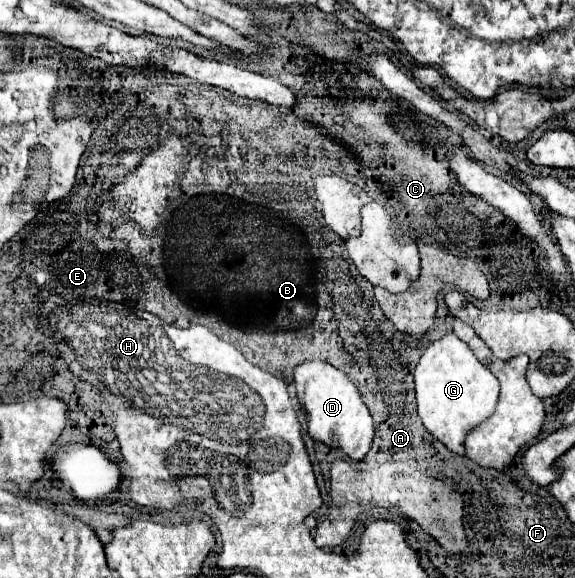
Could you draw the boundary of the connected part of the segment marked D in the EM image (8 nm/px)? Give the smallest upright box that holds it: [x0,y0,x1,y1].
[294,361,374,459]

